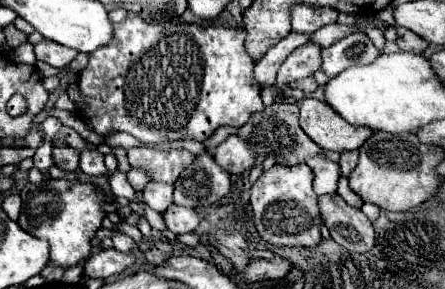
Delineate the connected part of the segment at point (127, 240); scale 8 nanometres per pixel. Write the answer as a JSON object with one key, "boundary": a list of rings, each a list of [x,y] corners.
{"boundary":[[[119,230],[114,231],[111,239],[113,241],[113,248],[116,248],[116,250],[120,250],[121,252],[127,252],[136,248],[135,241]]]}

